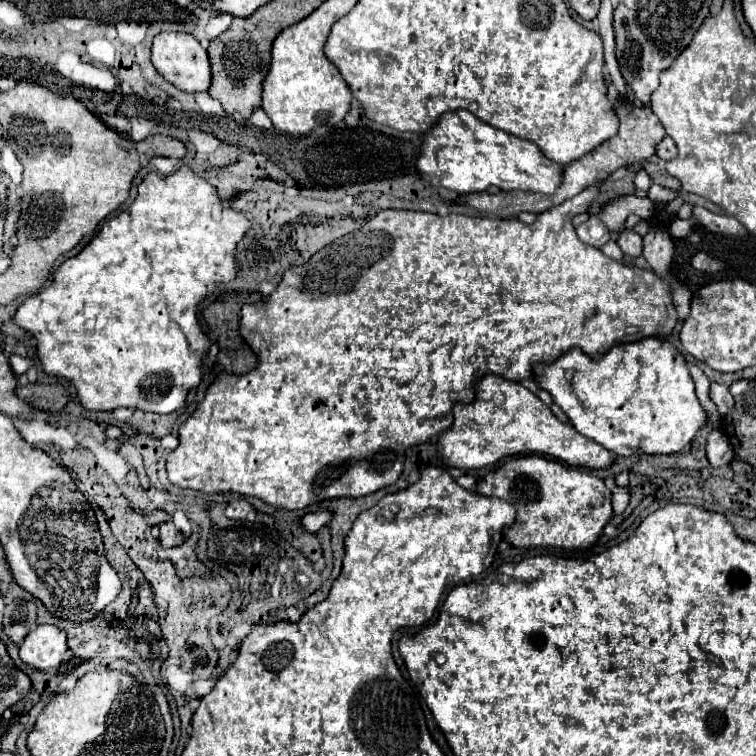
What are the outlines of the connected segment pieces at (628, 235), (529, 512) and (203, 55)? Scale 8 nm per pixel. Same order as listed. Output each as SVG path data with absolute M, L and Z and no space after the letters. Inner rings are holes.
M624 230L618 236L618 246L622 248L624 254L638 256L638 254L642 254L642 236L636 234L634 230Z
M522 456L498 466L488 472L486 478L480 478L474 492L502 498L516 506L514 524L504 530L504 540L520 548L590 548L612 518L610 490L606 490L604 480L566 468L558 460L544 456ZM522 498L526 498L526 502Z
M160 32L154 36L152 46L152 64L156 70L174 86L186 92L206 92L210 88L210 58L208 52L200 46L200 42L192 34L184 32Z

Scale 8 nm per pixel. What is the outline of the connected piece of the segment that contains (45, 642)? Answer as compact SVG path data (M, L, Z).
M54 624L36 626L20 646L22 662L42 672L56 670L62 664L66 652L66 632Z

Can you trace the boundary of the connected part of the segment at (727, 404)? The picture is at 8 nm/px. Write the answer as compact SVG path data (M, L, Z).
M712 384L712 386L710 386L710 398L714 400L714 404L718 406L718 410L720 410L722 416L726 416L726 414L732 410L734 400L732 400L732 394L728 392L726 386L722 386L722 384Z

